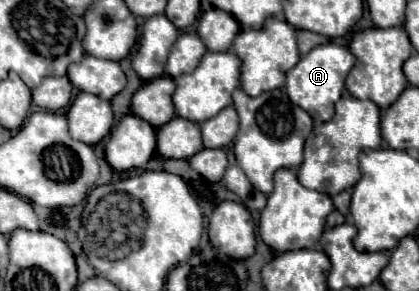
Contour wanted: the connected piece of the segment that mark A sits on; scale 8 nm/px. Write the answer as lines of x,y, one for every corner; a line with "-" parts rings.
337,43
317,45
317,49
303,55
301,61
293,69
289,69
285,83
287,95
295,105
305,109
315,121
329,121
333,117
335,103
345,89
345,77
353,65
355,65
355,57
347,47

